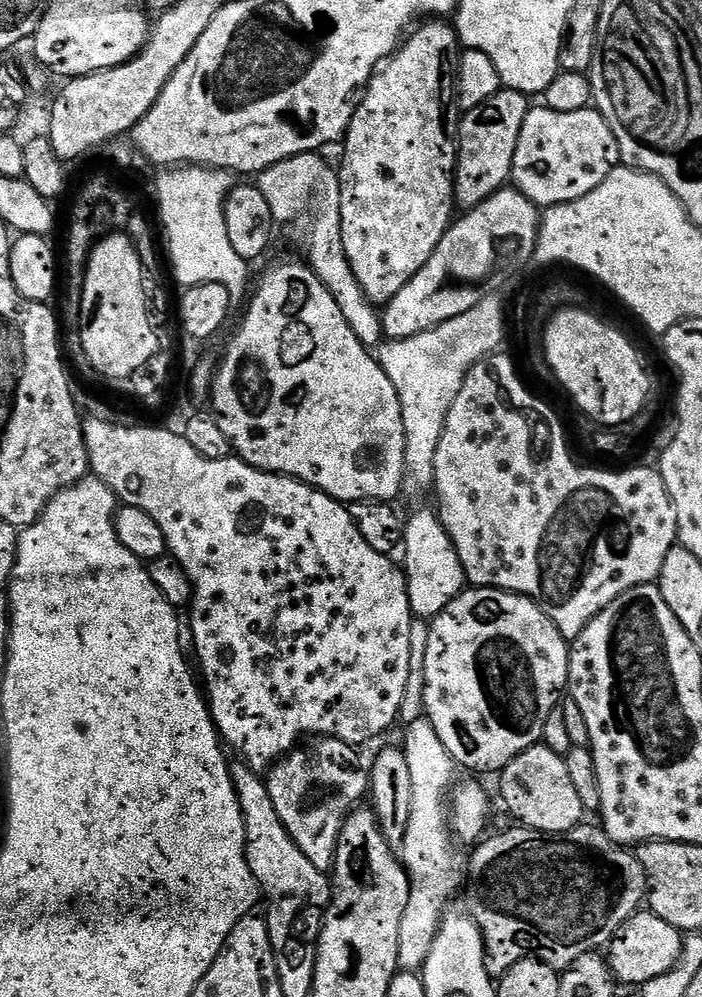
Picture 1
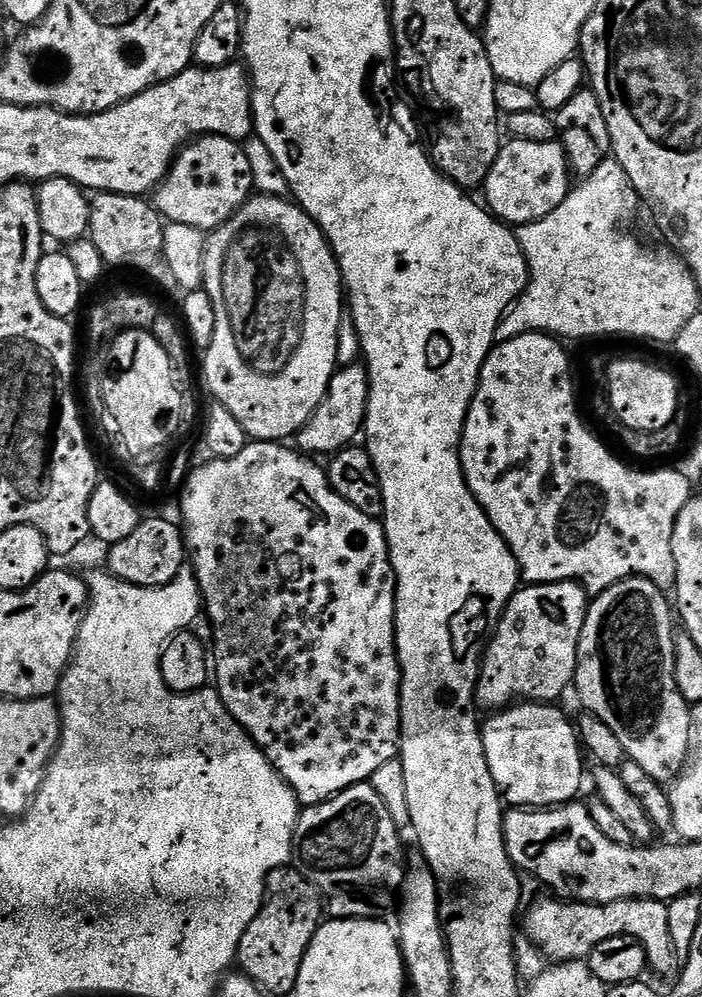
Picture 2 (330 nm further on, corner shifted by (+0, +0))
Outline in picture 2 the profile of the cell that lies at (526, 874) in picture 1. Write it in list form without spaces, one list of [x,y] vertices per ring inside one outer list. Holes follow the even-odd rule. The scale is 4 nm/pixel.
[[[551,899],[538,901],[524,916],[527,943],[533,944],[545,961],[584,960],[592,953],[594,946],[615,936],[632,936],[652,962],[673,955],[667,903],[658,900],[619,900],[603,905]]]

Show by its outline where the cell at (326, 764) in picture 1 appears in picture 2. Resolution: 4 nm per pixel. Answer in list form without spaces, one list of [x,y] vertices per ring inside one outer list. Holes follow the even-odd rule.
[[[368,782],[350,786],[326,802],[301,811],[292,835],[292,854],[304,877],[327,897],[326,912],[329,917],[370,920],[385,915],[383,912],[404,887],[406,852],[400,849],[400,832],[394,818],[390,818],[390,810],[386,810],[386,802],[382,802],[378,790]]]

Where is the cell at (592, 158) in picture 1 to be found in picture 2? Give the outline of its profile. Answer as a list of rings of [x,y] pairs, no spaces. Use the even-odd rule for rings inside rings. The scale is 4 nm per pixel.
[[[509,139],[501,147],[498,158],[486,178],[482,192],[483,195],[488,195],[487,207],[497,220],[509,226],[523,226],[535,220],[546,218],[546,214],[550,214],[550,210],[558,210],[558,206],[562,206],[562,202],[570,191],[568,176],[570,177],[568,154],[560,143]]]

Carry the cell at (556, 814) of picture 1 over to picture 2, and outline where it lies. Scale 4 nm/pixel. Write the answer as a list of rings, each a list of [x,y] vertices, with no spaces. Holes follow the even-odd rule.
[[[517,702],[503,710],[497,711],[488,721],[483,721],[482,735],[486,766],[494,778],[494,786],[500,792],[500,799],[505,805],[516,810],[539,810],[541,808],[559,808],[561,804],[570,804],[586,784],[584,764],[586,756],[580,747],[580,737],[571,719],[564,717],[560,706],[548,702]]]

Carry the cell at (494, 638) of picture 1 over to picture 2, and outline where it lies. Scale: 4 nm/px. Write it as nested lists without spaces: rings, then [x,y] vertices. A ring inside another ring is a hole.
[[[563,580],[557,584],[533,584],[531,586],[521,587],[512,597],[506,606],[506,610],[500,615],[499,620],[495,621],[494,631],[491,633],[488,641],[488,649],[484,652],[484,658],[480,662],[480,677],[476,683],[476,703],[482,709],[492,708],[488,710],[503,710],[521,700],[524,702],[556,702],[564,691],[573,687],[576,678],[576,663],[578,662],[578,642],[582,634],[582,626],[586,622],[586,614],[590,597],[581,584],[577,584],[574,580]]]

